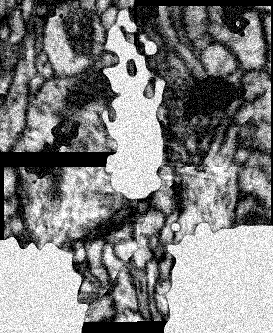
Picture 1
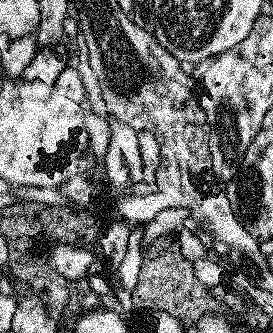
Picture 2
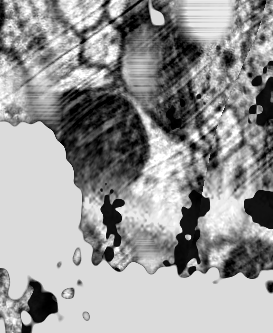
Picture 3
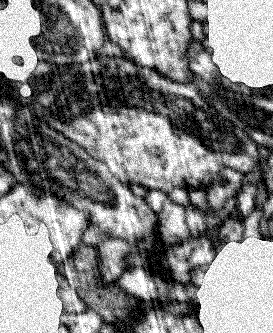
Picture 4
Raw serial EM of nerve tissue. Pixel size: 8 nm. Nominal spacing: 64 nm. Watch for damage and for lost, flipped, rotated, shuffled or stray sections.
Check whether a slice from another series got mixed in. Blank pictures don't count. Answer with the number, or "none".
3

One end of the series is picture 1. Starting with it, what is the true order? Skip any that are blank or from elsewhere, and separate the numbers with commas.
1, 4, 2

